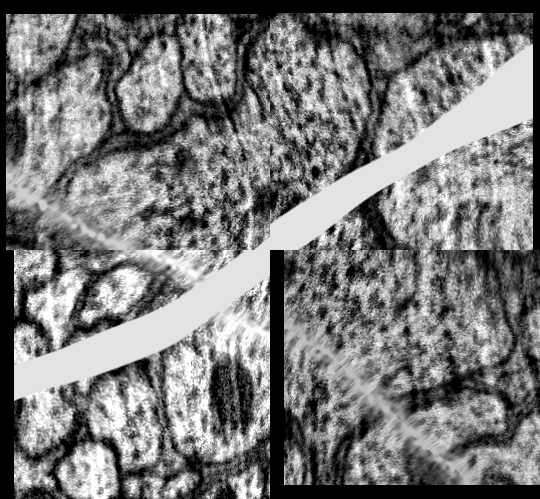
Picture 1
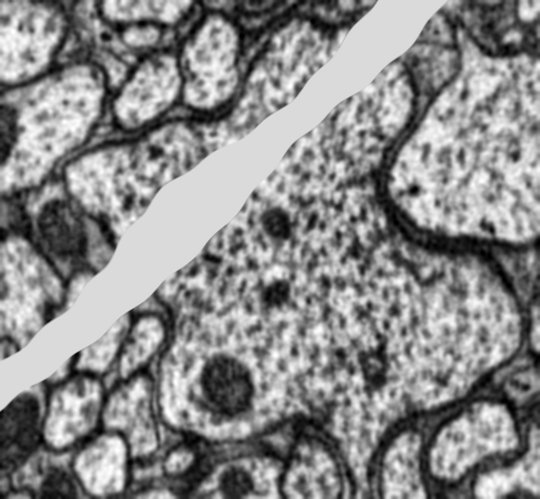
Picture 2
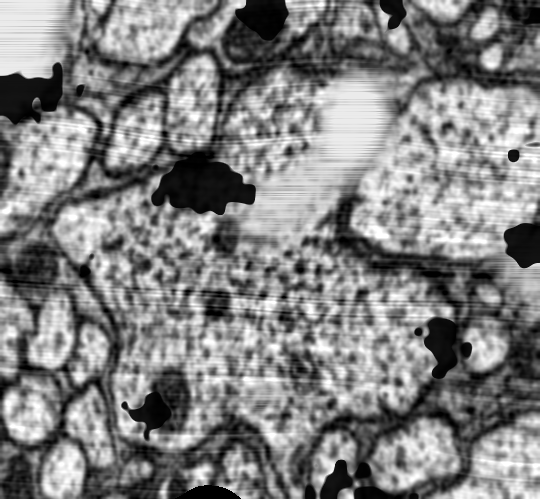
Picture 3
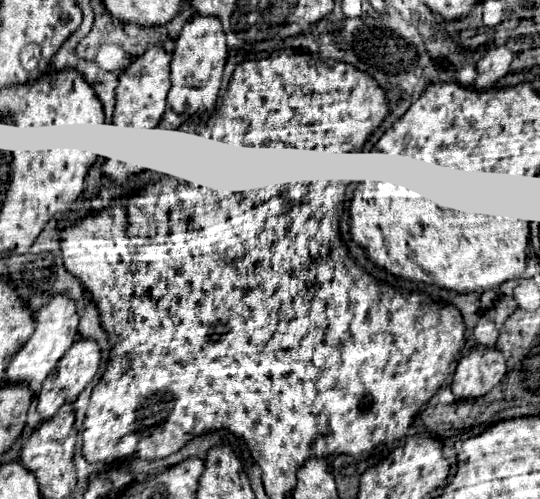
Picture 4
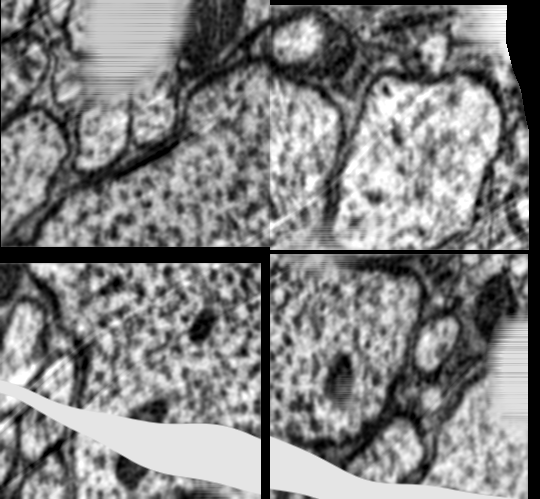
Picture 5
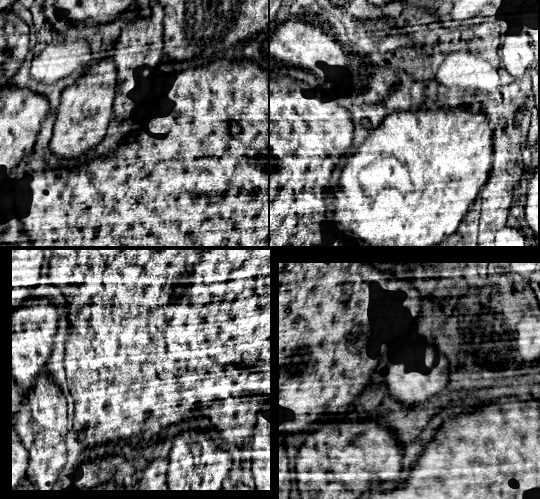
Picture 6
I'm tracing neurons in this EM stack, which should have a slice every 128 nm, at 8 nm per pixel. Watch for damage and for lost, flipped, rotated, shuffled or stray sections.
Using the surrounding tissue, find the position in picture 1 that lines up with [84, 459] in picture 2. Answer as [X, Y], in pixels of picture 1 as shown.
[64, 460]

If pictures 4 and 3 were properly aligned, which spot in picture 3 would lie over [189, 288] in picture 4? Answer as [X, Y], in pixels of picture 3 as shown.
[191, 258]

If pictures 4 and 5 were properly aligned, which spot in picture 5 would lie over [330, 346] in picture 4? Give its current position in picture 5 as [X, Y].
[307, 329]

